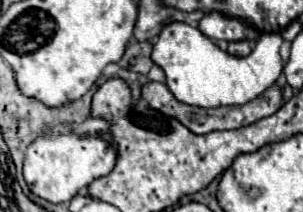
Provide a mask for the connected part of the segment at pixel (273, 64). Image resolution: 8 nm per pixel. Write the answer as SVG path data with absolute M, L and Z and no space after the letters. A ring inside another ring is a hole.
M172 22L160 32L152 50L152 60L164 70L166 86L180 102L200 108L234 106L246 104L260 96L280 78L284 64L278 50L282 42L281 34L262 34L256 42L256 48L248 56L234 58L228 52L222 52L198 28L192 28L184 22Z

